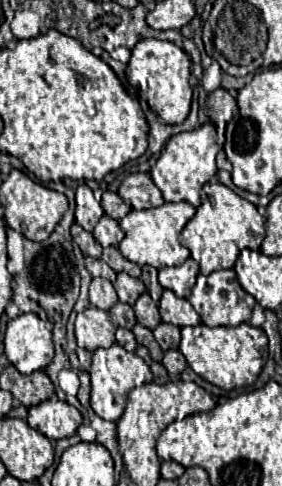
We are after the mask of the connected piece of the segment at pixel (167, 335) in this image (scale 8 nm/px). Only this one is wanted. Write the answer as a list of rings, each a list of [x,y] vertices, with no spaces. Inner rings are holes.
[[[160,323],[154,329],[154,337],[158,341],[158,345],[168,351],[168,349],[178,349],[180,345],[180,327],[176,325],[168,325],[168,323]]]

